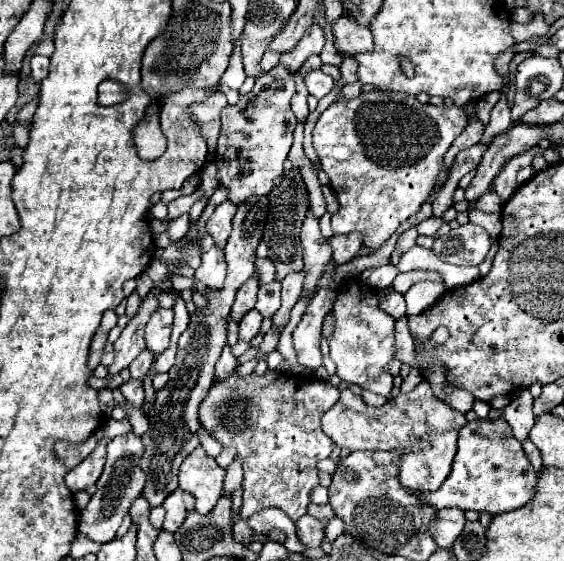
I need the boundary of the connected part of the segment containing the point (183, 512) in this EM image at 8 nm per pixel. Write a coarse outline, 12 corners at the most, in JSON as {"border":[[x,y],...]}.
{"border":[[176,489],[162,507],[162,529],[174,533],[194,509],[194,495]]}

